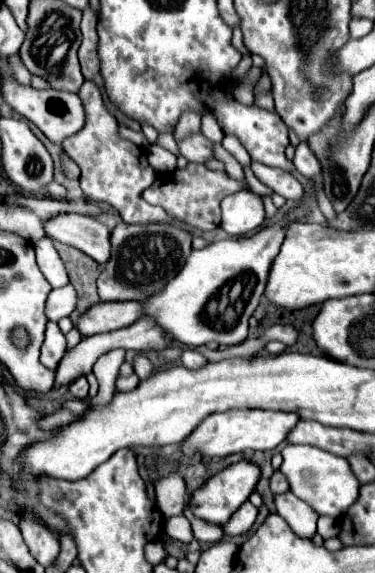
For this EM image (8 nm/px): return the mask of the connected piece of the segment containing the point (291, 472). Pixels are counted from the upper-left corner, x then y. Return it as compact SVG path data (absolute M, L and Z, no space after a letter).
M288 444L282 450L282 474L288 478L290 490L298 496L304 498L318 514L340 518L346 514L346 510L356 502L358 498L358 480L350 470L350 464L342 456L334 456L330 452L324 452L316 446L294 446Z

